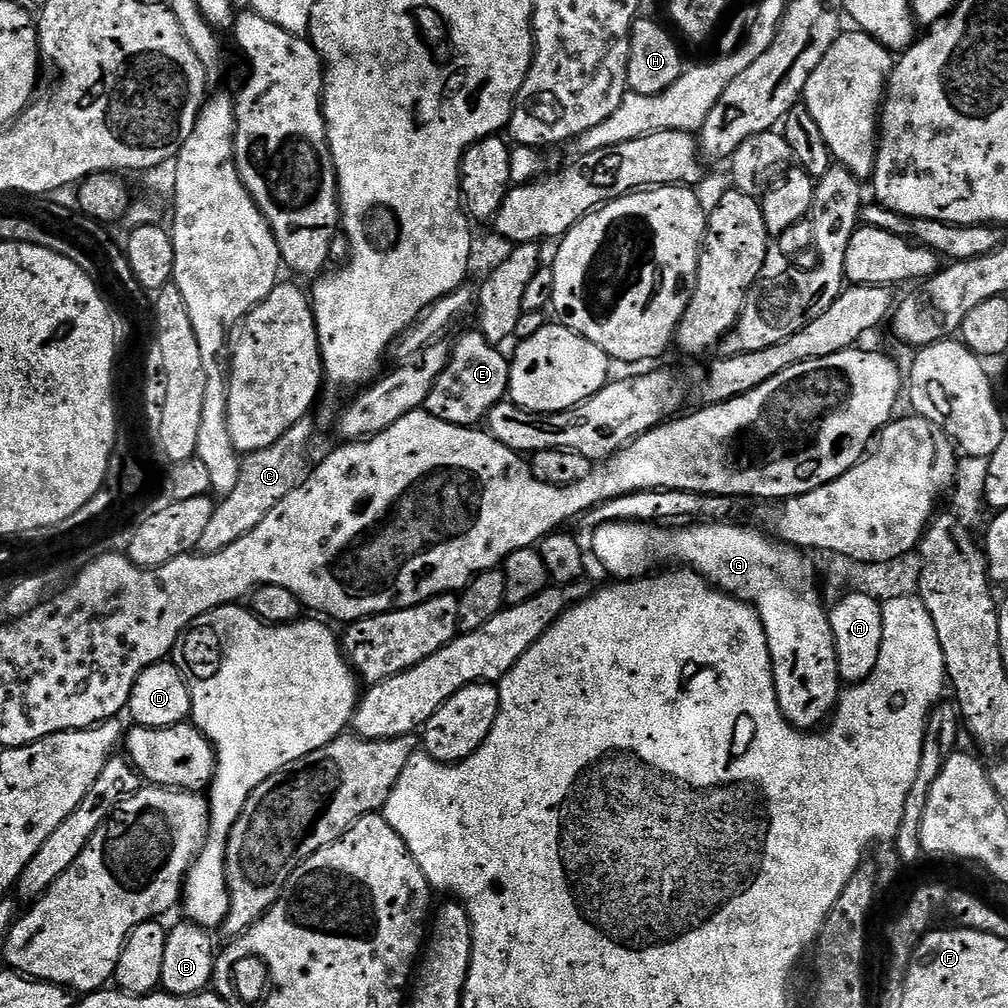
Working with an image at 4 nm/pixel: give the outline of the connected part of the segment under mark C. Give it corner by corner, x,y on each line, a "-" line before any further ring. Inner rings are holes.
308,418
299,420
297,424
290,426
290,430
286,430
286,434
282,434
282,438
278,438
278,442
274,442
274,446
249,452
243,457
238,486
234,486
234,490
230,490
230,494
223,497
219,501
220,504
217,503
212,509
210,526
206,526
200,539
201,553
226,550
226,546
238,542
238,538
254,530
254,526
258,526
258,522
262,522
262,518
266,518
266,514
270,514
270,510
274,510
274,506
278,506
278,502
282,502
286,494
290,494
298,485
304,483
304,478
310,471
310,463
308,464
307,460
308,443
312,440
310,421

